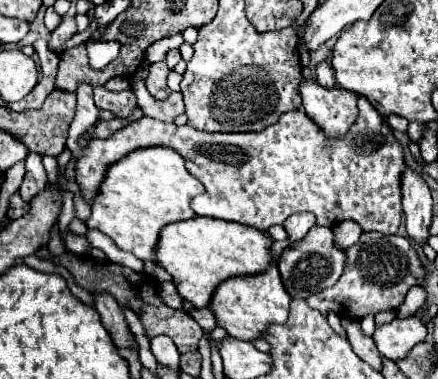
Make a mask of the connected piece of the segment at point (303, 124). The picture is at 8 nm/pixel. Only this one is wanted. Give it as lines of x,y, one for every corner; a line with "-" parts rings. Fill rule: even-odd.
359,98
359,118
353,124
349,136
343,142
345,146
339,146
339,142
331,142
329,148
323,132
307,118
303,110
285,112
279,122
273,126
261,130
261,132
245,132
245,134
217,134
217,132
203,132
195,130
191,126
175,126
173,122
159,122
155,118
143,116
141,120
135,120
127,124
125,128
117,130
105,140
89,140
87,146
75,146
69,148
75,154
75,182
81,188
83,200
91,206
95,202
95,196
105,180
107,168
121,160
123,154
129,154
131,150
139,148
151,148
151,146
167,146
181,154
187,162
187,170
197,176
203,186
205,194
193,198
191,208
199,216
211,216
231,222
241,222
259,230
267,230
275,224
283,224
291,214
295,212
313,212
317,216
319,226
337,226
343,222
343,218
351,218
365,232
375,230
381,234
395,234
401,224
401,190
399,190
399,176
405,164
403,148
399,142
391,136
389,126
385,120
375,112
375,108
367,102
367,98
-
375,136
389,136
389,142
375,142

